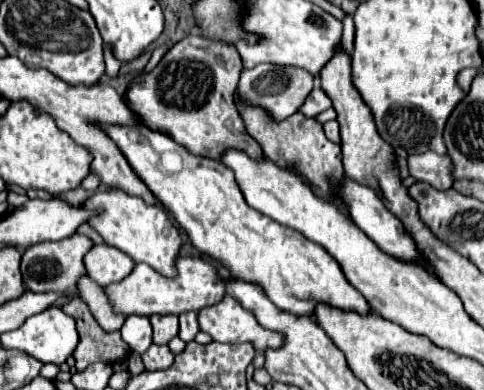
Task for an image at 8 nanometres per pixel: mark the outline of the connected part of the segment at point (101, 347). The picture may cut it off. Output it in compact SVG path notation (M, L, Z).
M76 299L68 305L62 307L70 317L74 317L80 343L74 349L74 359L76 359L76 369L82 371L90 363L102 361L102 363L114 363L118 359L126 359L130 355L128 345L122 341L120 333L106 333L96 319L92 317L88 305L82 299Z

